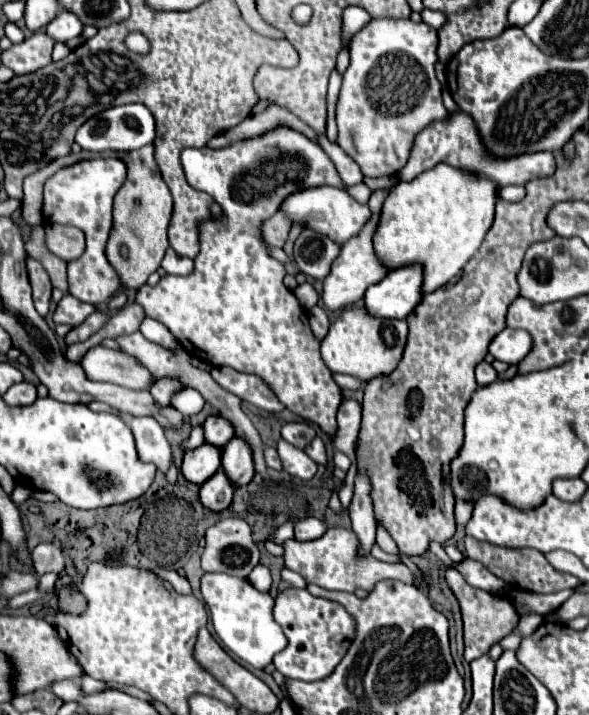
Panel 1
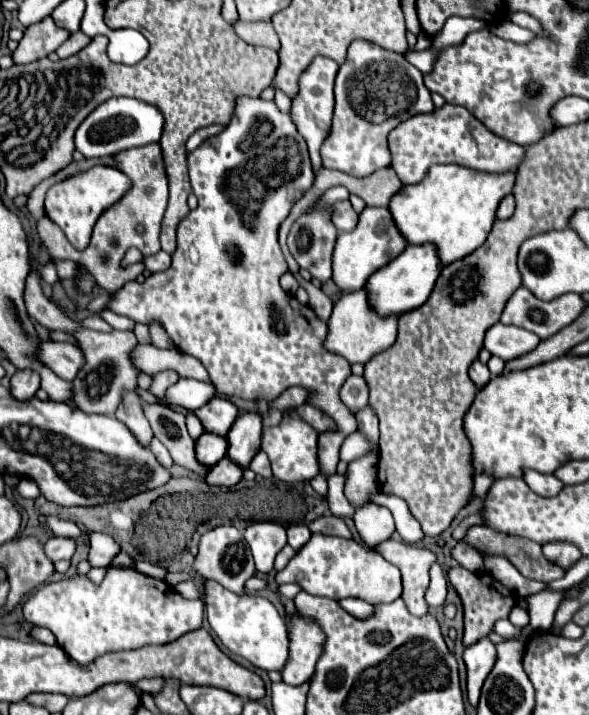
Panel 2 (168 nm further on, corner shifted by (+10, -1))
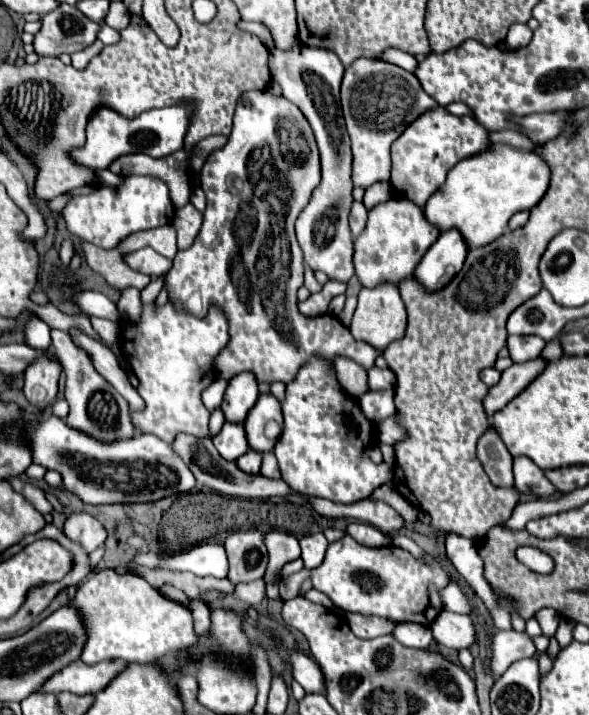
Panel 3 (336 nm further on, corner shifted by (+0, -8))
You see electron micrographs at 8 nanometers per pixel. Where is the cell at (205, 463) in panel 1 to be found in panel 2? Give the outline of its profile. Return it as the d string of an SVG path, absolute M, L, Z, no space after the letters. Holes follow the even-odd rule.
M200 435L200 439L196 441L196 461L202 465L216 465L228 449L228 441L226 437L218 437L218 435Z

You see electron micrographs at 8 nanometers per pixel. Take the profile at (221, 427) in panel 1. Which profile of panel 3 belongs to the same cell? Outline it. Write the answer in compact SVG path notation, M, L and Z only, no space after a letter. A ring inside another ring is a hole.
M244 372L236 374L230 378L224 400L222 400L222 410L226 414L228 422L244 422L246 414L254 406L258 398L258 382L254 374Z

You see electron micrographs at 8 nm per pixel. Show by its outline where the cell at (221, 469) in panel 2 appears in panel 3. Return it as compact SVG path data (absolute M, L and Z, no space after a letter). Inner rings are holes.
M248 450L236 462L238 462L240 470L246 470L248 474L258 474L260 472L260 464L262 464L262 454L256 452L256 450Z

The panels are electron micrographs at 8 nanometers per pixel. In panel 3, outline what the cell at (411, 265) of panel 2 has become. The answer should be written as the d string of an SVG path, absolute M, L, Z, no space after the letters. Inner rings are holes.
M446 230L438 236L438 240L428 248L422 256L420 264L414 270L414 278L418 278L428 290L438 290L438 286L446 286L454 274L462 268L468 254L468 246L458 230Z

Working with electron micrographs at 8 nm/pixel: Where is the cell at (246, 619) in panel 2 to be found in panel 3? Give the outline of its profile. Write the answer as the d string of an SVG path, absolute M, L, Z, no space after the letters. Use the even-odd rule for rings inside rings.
M290 652L288 654L288 664L292 678L308 692L308 694L324 694L326 692L326 680L316 662L306 658L300 652Z

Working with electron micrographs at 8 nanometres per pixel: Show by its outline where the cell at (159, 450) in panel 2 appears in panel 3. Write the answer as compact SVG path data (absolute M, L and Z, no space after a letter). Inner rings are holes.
M154 302L142 304L142 316L138 322L122 322L120 326L120 352L138 378L138 394L144 400L144 410L132 416L138 434L154 434L171 444L178 434L192 434L198 438L212 438L209 430L210 412L202 404L202 392L218 378L214 368L216 356L228 346L228 318L218 306L210 306L204 318L196 318L184 310L178 310L174 302L156 306Z

